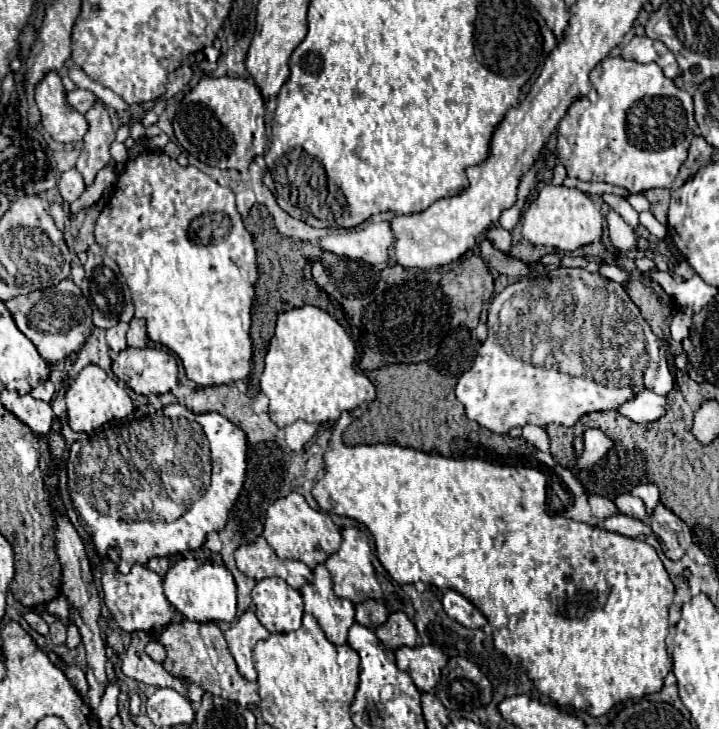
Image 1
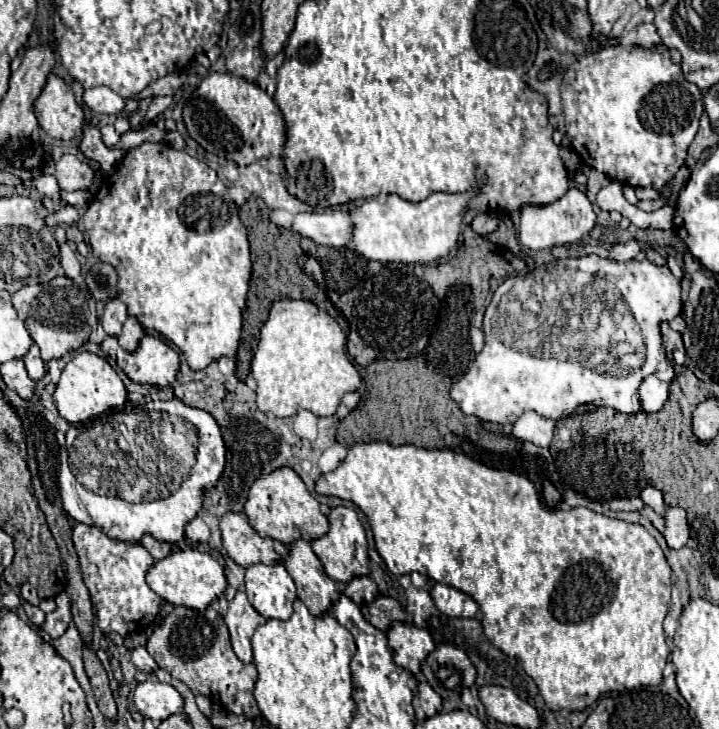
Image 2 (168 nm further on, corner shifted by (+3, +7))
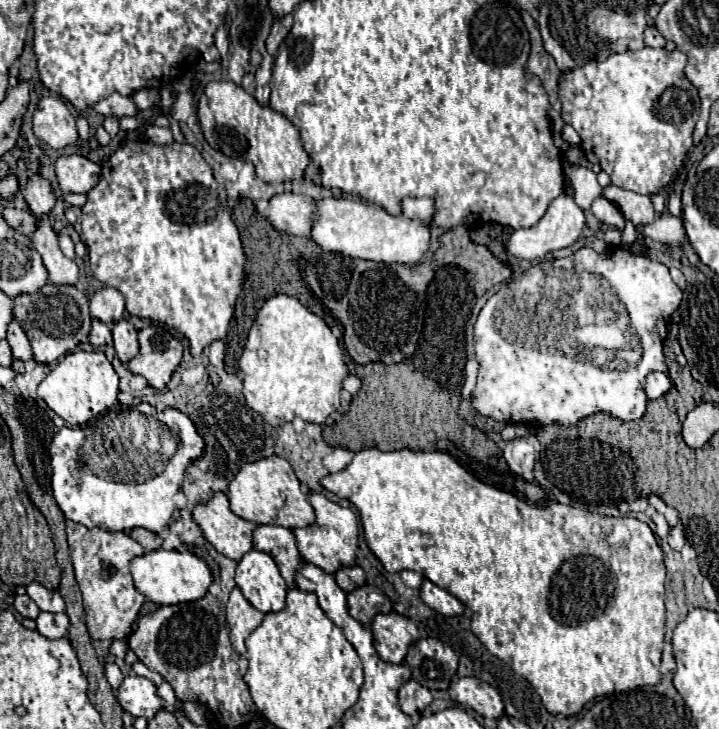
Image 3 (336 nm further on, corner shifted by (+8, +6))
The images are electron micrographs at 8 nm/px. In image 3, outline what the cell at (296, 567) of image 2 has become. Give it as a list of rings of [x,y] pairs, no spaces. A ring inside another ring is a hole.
[[[258,525],[252,533],[252,545],[254,549],[272,555],[288,587],[294,589],[294,571],[296,565],[302,563],[302,557],[296,549],[292,531],[280,525]]]

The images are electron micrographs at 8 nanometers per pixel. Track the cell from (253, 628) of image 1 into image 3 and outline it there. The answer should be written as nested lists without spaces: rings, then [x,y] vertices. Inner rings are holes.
[[[234,587],[226,603],[226,621],[230,625],[230,641],[236,653],[246,655],[244,641],[262,623],[262,619],[264,619],[264,613],[252,607],[252,603],[244,599],[242,591]]]

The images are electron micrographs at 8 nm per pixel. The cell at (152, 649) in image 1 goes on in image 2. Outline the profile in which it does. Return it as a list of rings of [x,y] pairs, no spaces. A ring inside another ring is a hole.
[[[145,646],[135,648],[135,650],[131,652],[131,660],[133,660],[133,664],[135,664],[139,670],[143,670],[143,672],[147,672],[147,674],[151,674],[151,672],[157,670],[155,660],[153,660],[153,656],[147,652]]]

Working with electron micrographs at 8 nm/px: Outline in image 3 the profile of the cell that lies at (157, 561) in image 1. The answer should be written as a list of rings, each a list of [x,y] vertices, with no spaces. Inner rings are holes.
[[[142,527],[132,529],[132,531],[130,531],[130,537],[136,539],[136,541],[144,547],[144,551],[156,551],[156,549],[160,549],[160,545],[162,545],[162,537],[160,537],[158,533],[152,533],[152,531],[142,529]]]

